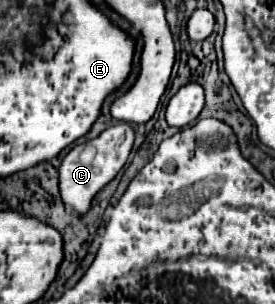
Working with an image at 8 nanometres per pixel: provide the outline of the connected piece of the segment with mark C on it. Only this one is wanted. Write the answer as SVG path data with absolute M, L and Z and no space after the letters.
M122 122L118 126L106 128L98 138L86 140L76 144L66 158L62 160L58 174L60 174L60 196L66 206L70 206L78 216L86 216L92 204L92 198L102 190L126 164L128 154L134 144L134 130L130 124Z

